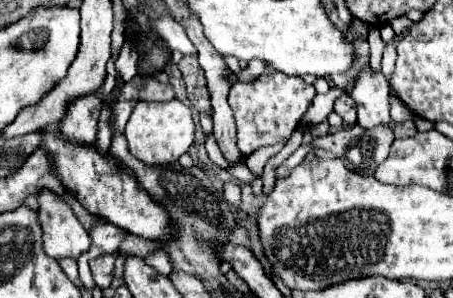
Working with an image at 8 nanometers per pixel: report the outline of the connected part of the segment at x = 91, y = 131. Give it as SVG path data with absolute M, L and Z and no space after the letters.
M85 96L69 104L69 114L61 122L61 134L67 142L81 146L95 146L99 132L101 100L97 96Z

